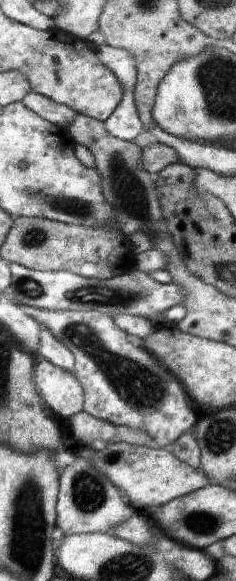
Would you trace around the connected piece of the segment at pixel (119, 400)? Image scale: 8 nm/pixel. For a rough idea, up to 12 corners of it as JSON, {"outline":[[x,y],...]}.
{"outline":[[24,306],[75,358],[83,411],[168,449],[197,409],[97,310]]}

